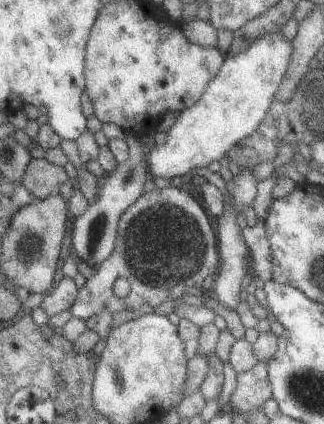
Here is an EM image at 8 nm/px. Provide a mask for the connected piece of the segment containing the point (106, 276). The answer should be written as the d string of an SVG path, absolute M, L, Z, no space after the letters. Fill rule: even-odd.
M147 187L131 206L128 206L118 218L116 237L111 254L100 262L83 286L76 292L76 297L68 308L70 316L87 320L91 315L108 310L111 314L119 310L135 310L141 304L151 308L161 302L175 300L183 294L203 295L201 283L209 275L214 276L218 265L216 237L209 226L203 208L189 195L177 188ZM116 278L125 278L130 284L130 291L124 298L117 298L111 292Z

